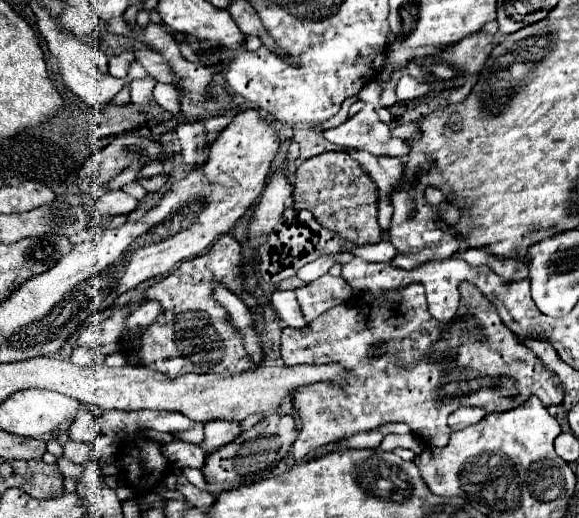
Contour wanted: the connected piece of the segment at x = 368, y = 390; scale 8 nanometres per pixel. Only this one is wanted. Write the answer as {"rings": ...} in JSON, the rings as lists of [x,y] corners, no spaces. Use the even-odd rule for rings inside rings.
{"rings":[[[463,281],[459,291],[461,303],[457,315],[443,329],[437,329],[441,339],[425,345],[423,353],[413,353],[411,349],[403,353],[409,355],[407,359],[399,357],[389,367],[371,369],[369,365],[347,381],[307,385],[293,393],[293,407],[303,423],[303,431],[299,431],[293,443],[295,459],[303,459],[309,451],[357,431],[369,431],[391,421],[407,423],[429,447],[443,447],[451,435],[447,417],[461,405],[477,405],[489,413],[503,413],[523,405],[531,395],[537,395],[545,407],[563,403],[558,377],[549,373],[521,339],[505,329],[495,307],[483,293],[469,281]]]}

